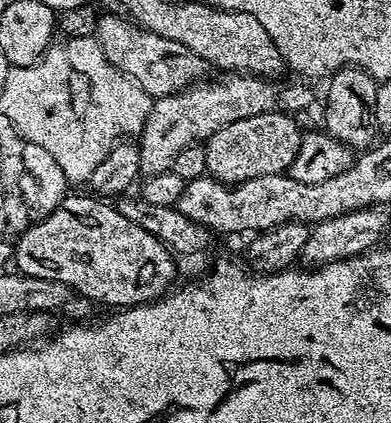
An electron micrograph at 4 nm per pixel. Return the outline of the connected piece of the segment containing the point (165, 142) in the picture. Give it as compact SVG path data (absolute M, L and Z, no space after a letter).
M227 72L219 76L216 82L202 82L152 101L149 116L137 136L139 168L144 175L168 173L173 160L177 160L181 153L181 148L206 143L207 139L213 136L213 132L221 132L221 128L225 128L225 124L233 124L233 120L261 116L278 106L287 112L307 110L311 106L311 90L302 86L307 85L302 81L278 90L276 83L270 78Z

